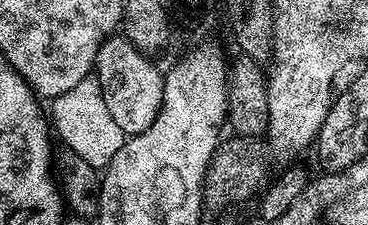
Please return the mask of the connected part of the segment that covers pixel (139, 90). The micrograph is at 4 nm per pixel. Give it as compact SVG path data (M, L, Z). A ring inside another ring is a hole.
M108 36L95 57L94 77L99 79L101 92L105 96L105 104L109 104L109 112L113 115L113 120L121 124L124 135L130 136L145 132L159 115L159 109L163 104L165 74L162 69L159 71L151 62L154 61L148 55L142 54L125 36Z

